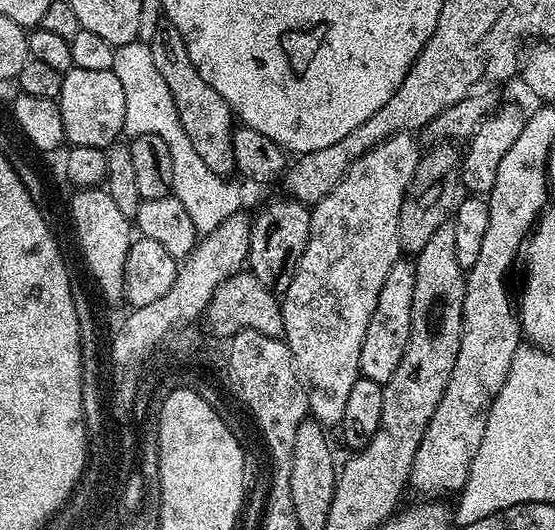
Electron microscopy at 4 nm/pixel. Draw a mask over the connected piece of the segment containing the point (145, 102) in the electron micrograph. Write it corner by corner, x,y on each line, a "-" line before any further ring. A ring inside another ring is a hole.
139,39
119,44
114,50
114,66
112,71
120,78
120,86
124,89
124,132
133,138
140,134
156,134
168,142
168,154
172,154
172,194
180,194
180,198
190,200
190,186
206,186
204,161
192,142
188,142
188,134
184,134
184,126
180,126
178,111
172,98
172,90
168,90
156,61
152,59
149,43

